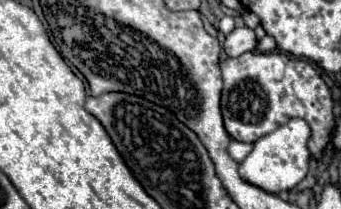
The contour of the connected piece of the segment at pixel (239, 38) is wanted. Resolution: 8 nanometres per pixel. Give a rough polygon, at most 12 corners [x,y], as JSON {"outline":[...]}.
{"outline":[[238,27],[224,41],[230,57],[254,51],[258,37],[250,27]]}

